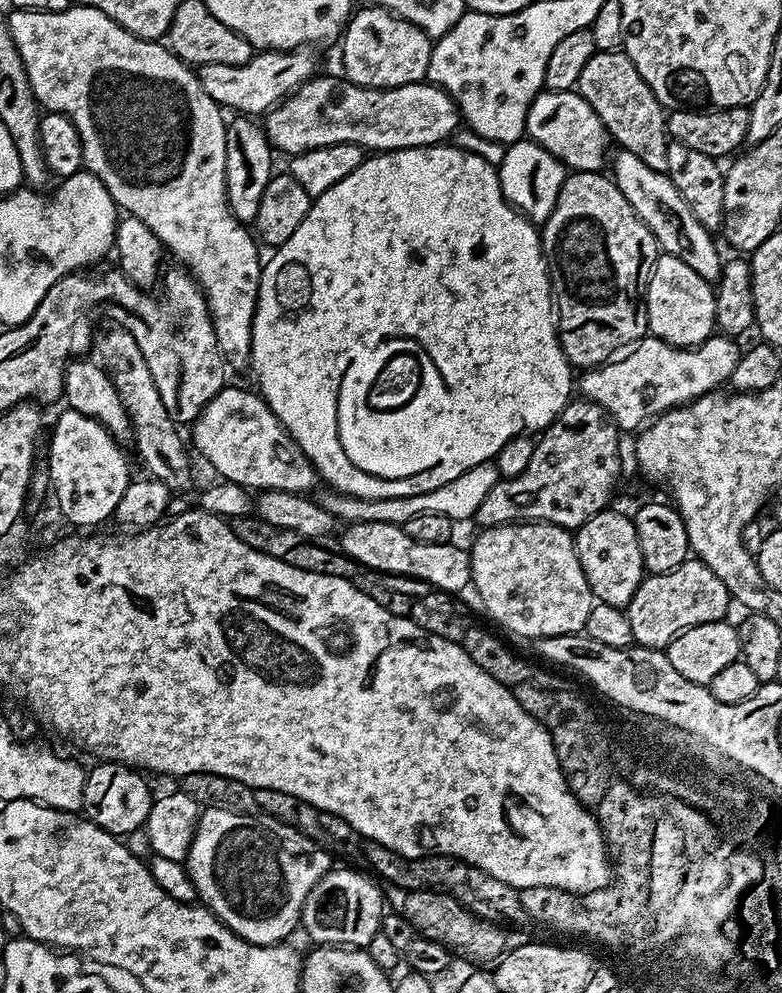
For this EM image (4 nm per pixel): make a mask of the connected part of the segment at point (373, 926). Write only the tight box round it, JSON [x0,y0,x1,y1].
[300,868,386,948]

